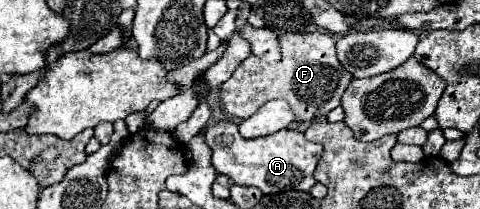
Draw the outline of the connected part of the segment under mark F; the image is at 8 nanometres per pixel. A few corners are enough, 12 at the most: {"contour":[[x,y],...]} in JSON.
{"contour":[[327,32],[279,36],[279,64],[251,54],[221,86],[249,118],[283,98],[297,122],[341,106],[353,80]]}

